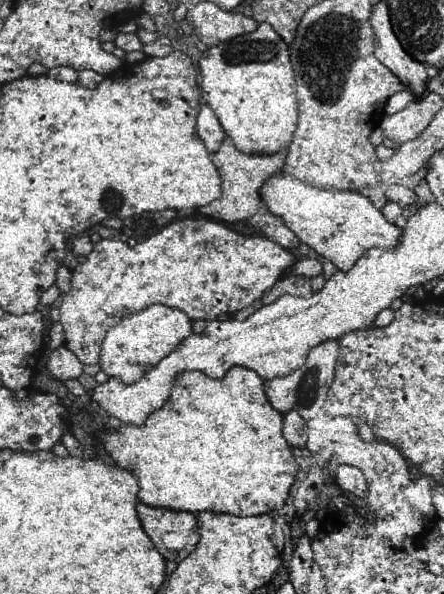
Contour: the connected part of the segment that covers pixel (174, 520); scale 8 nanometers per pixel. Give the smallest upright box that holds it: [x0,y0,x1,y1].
[137,503,197,563]

